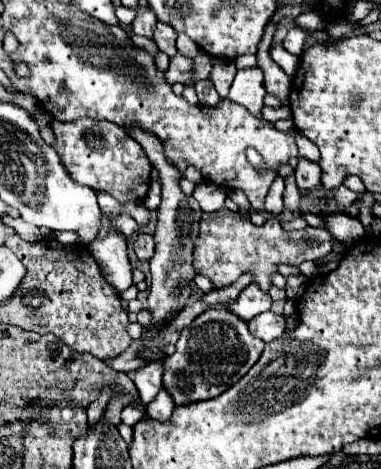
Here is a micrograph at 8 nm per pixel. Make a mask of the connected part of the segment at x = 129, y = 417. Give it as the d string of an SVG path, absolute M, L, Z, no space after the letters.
M140 402L140 404L132 404L132 406L126 406L126 408L122 410L122 422L128 424L128 426L134 426L144 414L146 414L146 406L144 406L144 402Z

